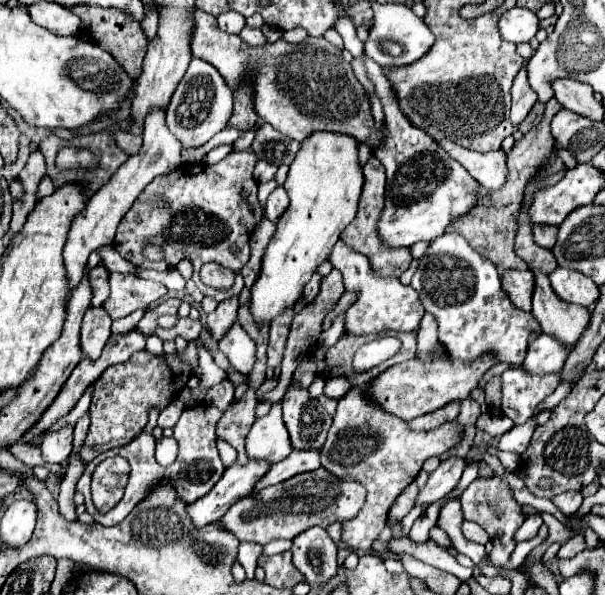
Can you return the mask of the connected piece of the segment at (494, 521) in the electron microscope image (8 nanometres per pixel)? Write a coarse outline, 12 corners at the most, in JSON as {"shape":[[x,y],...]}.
{"shape":[[500,476],[476,478],[460,496],[502,567],[526,520]]}

